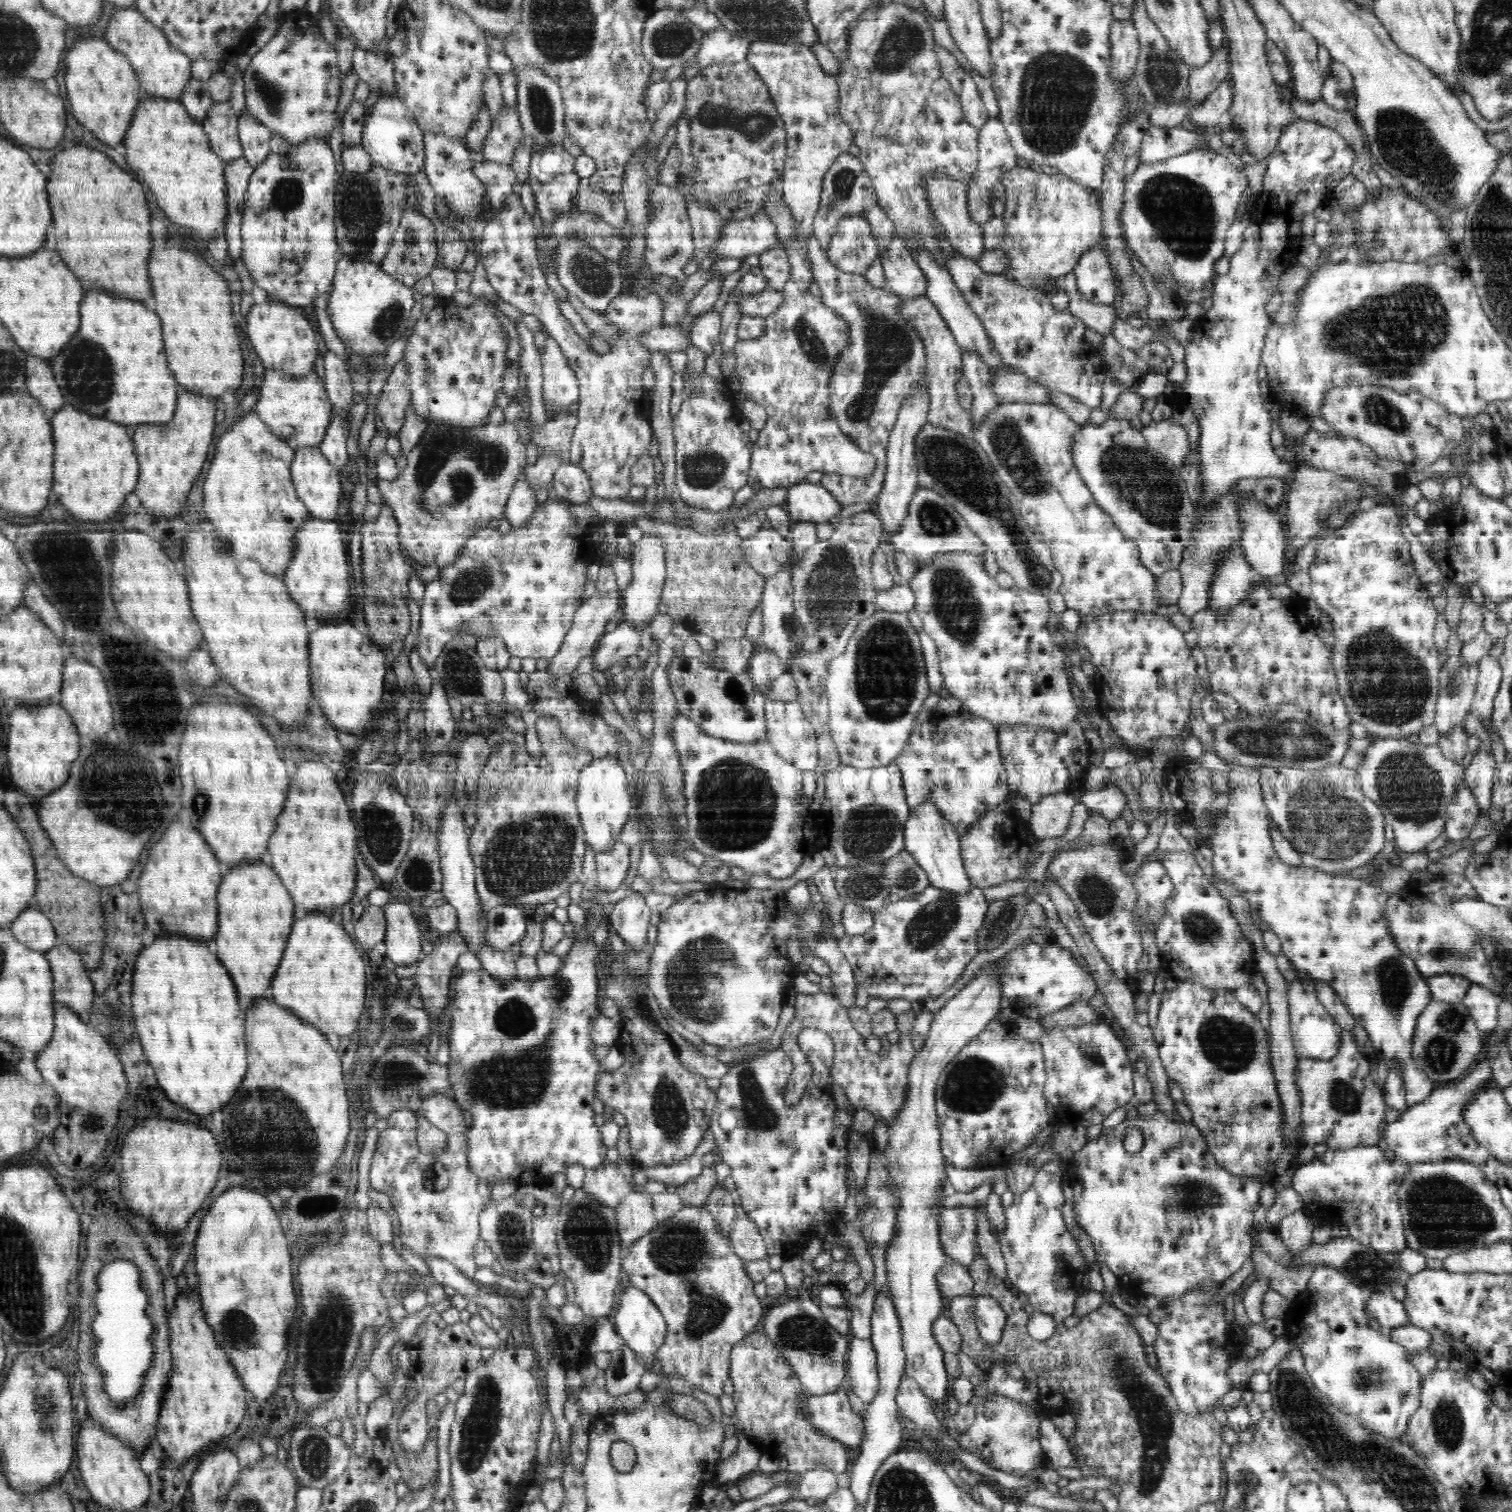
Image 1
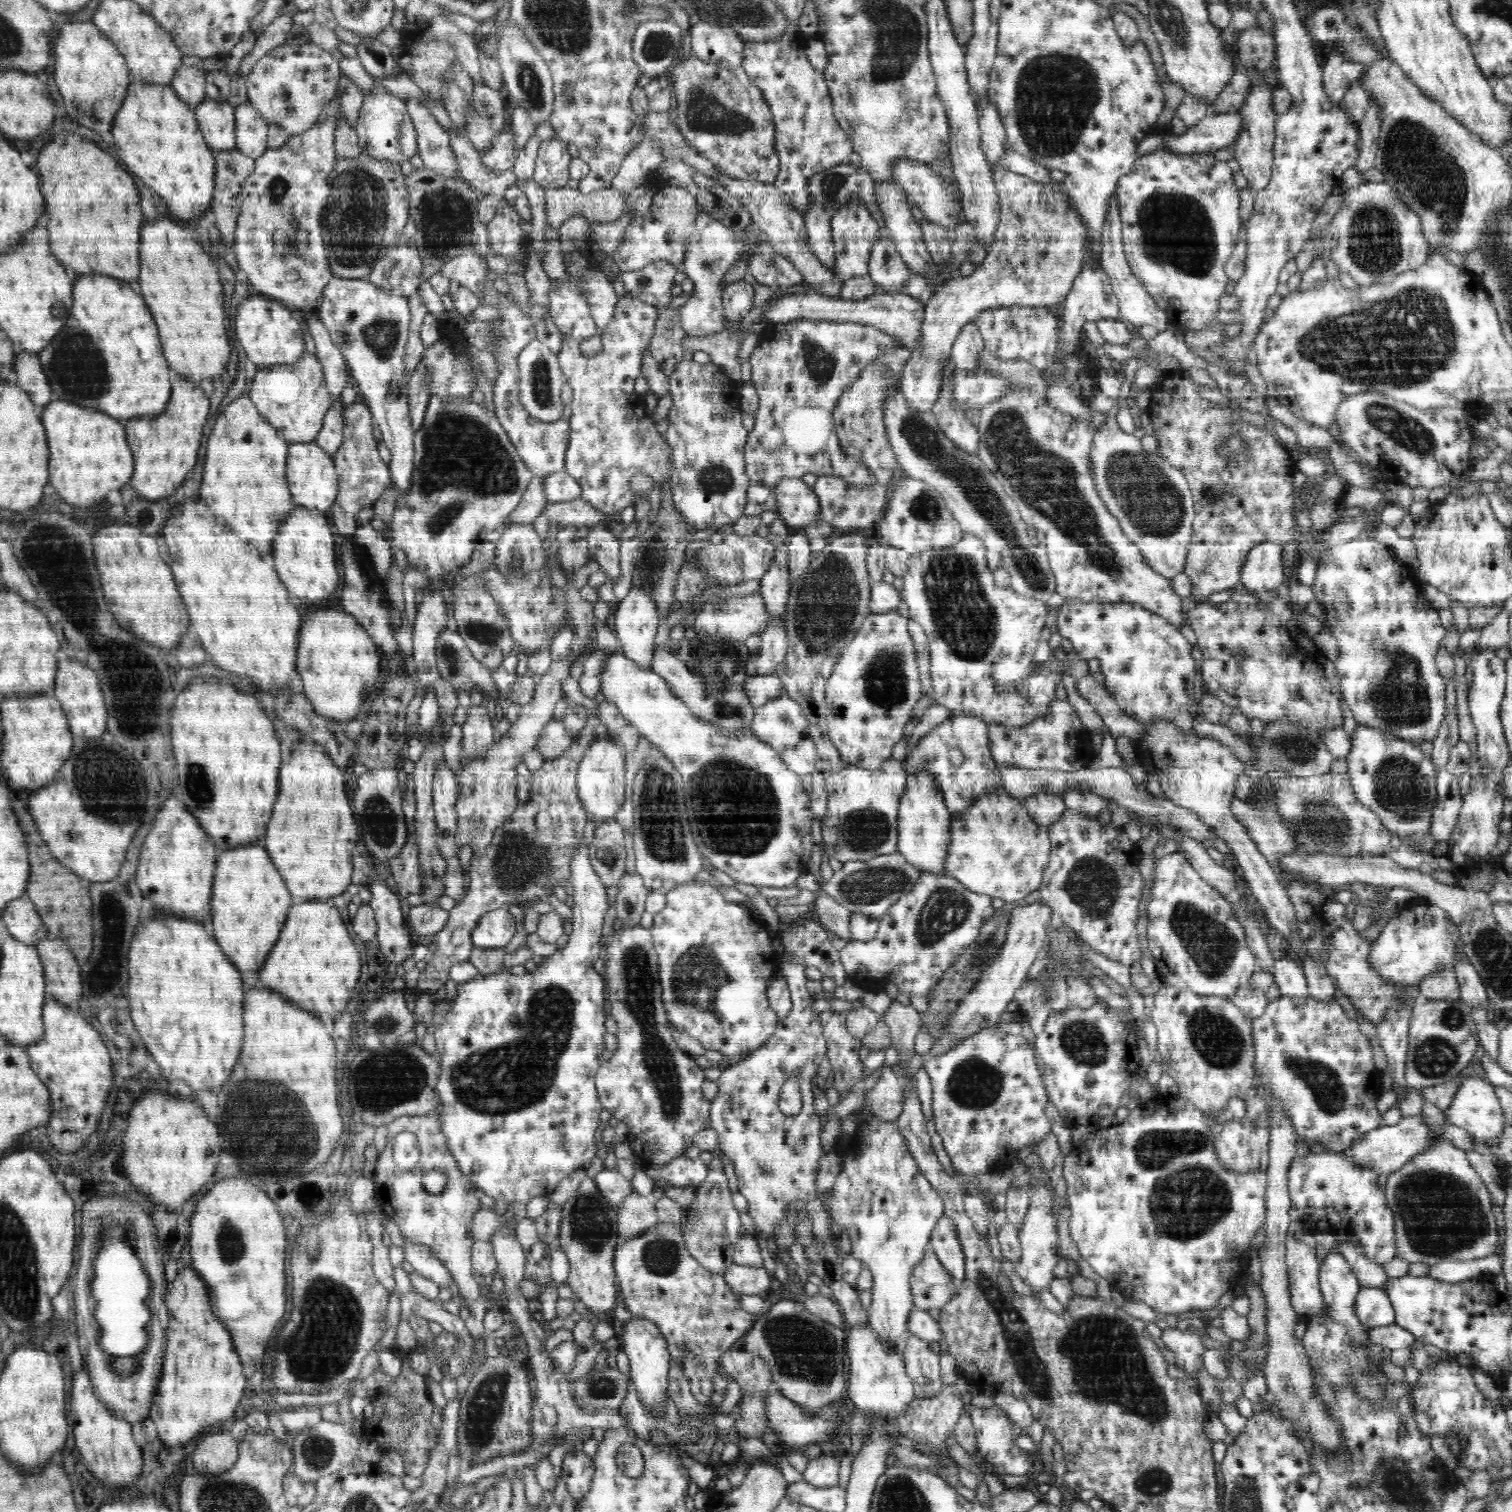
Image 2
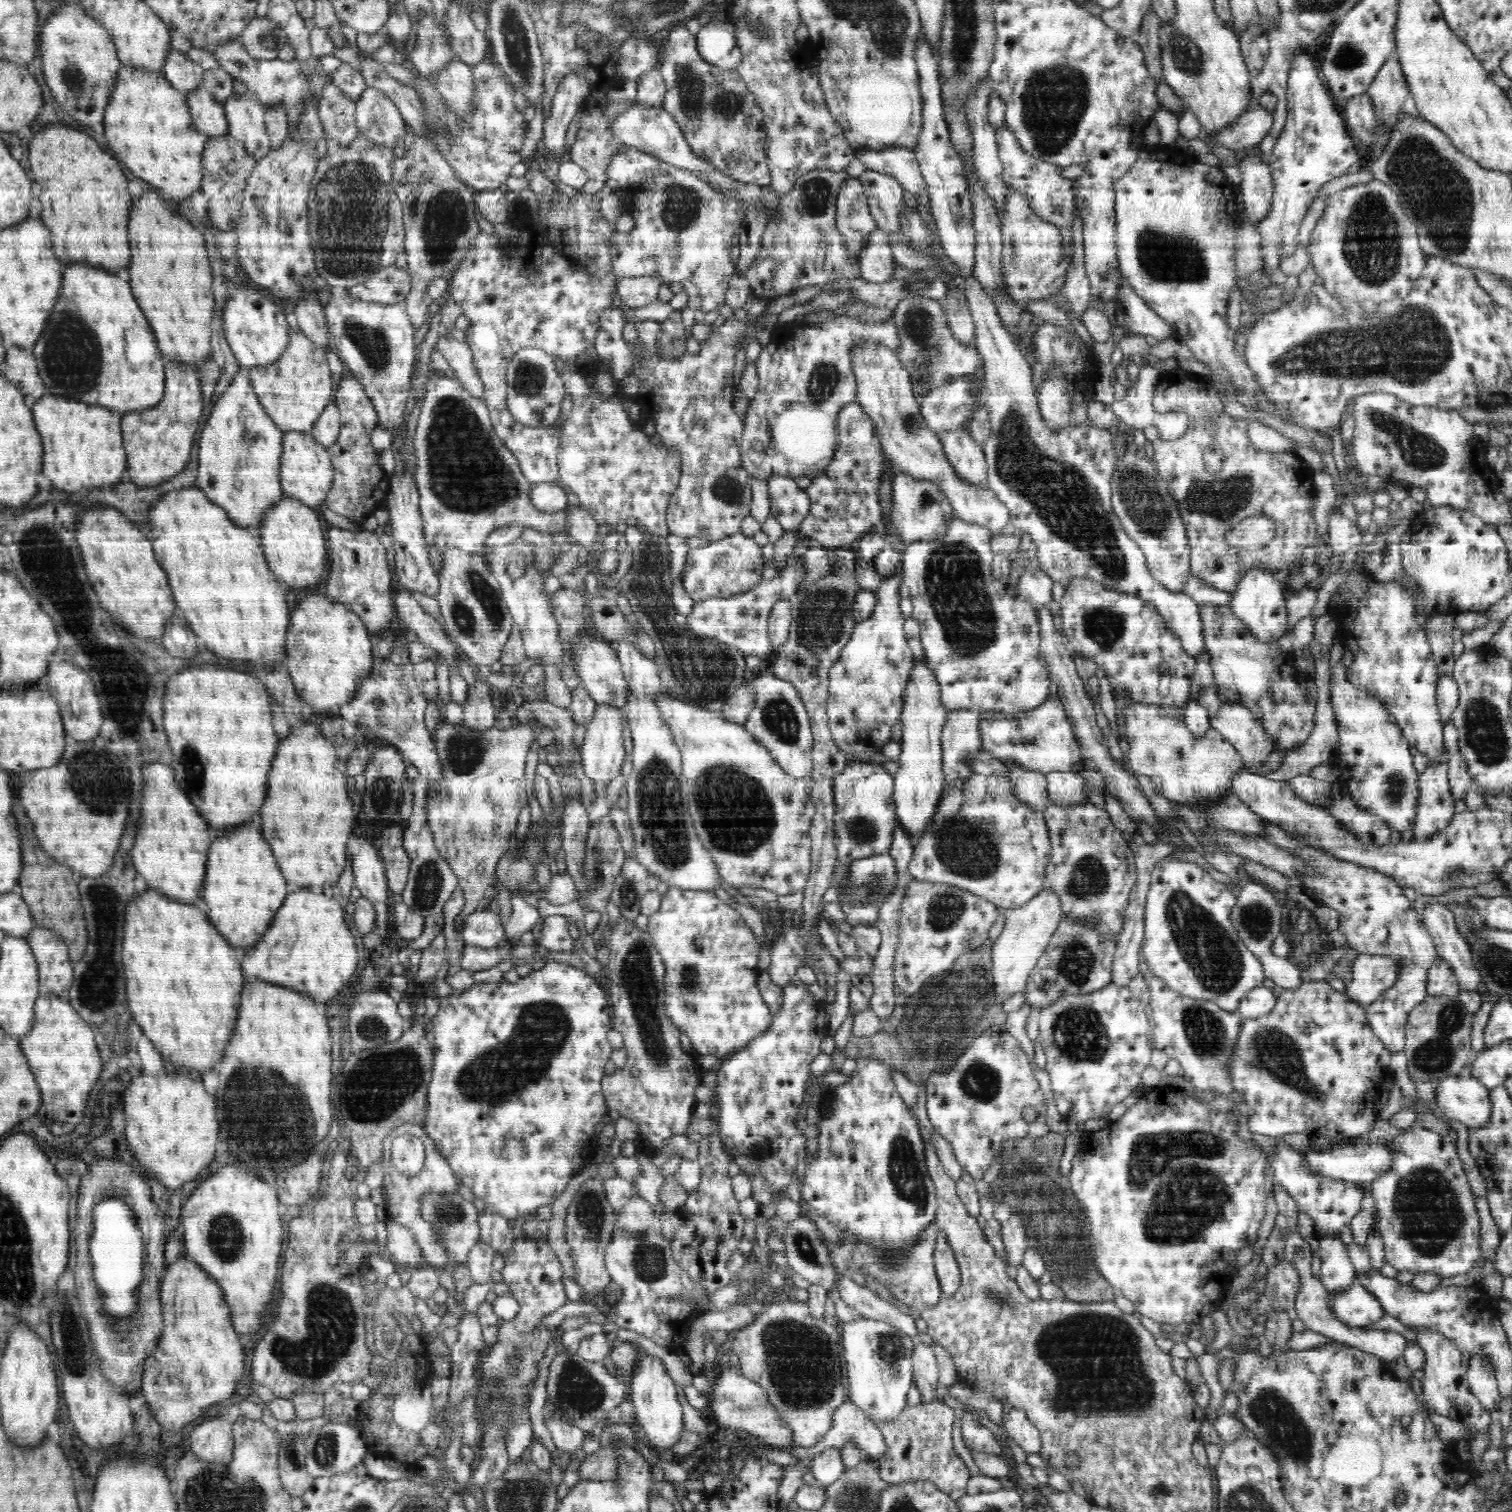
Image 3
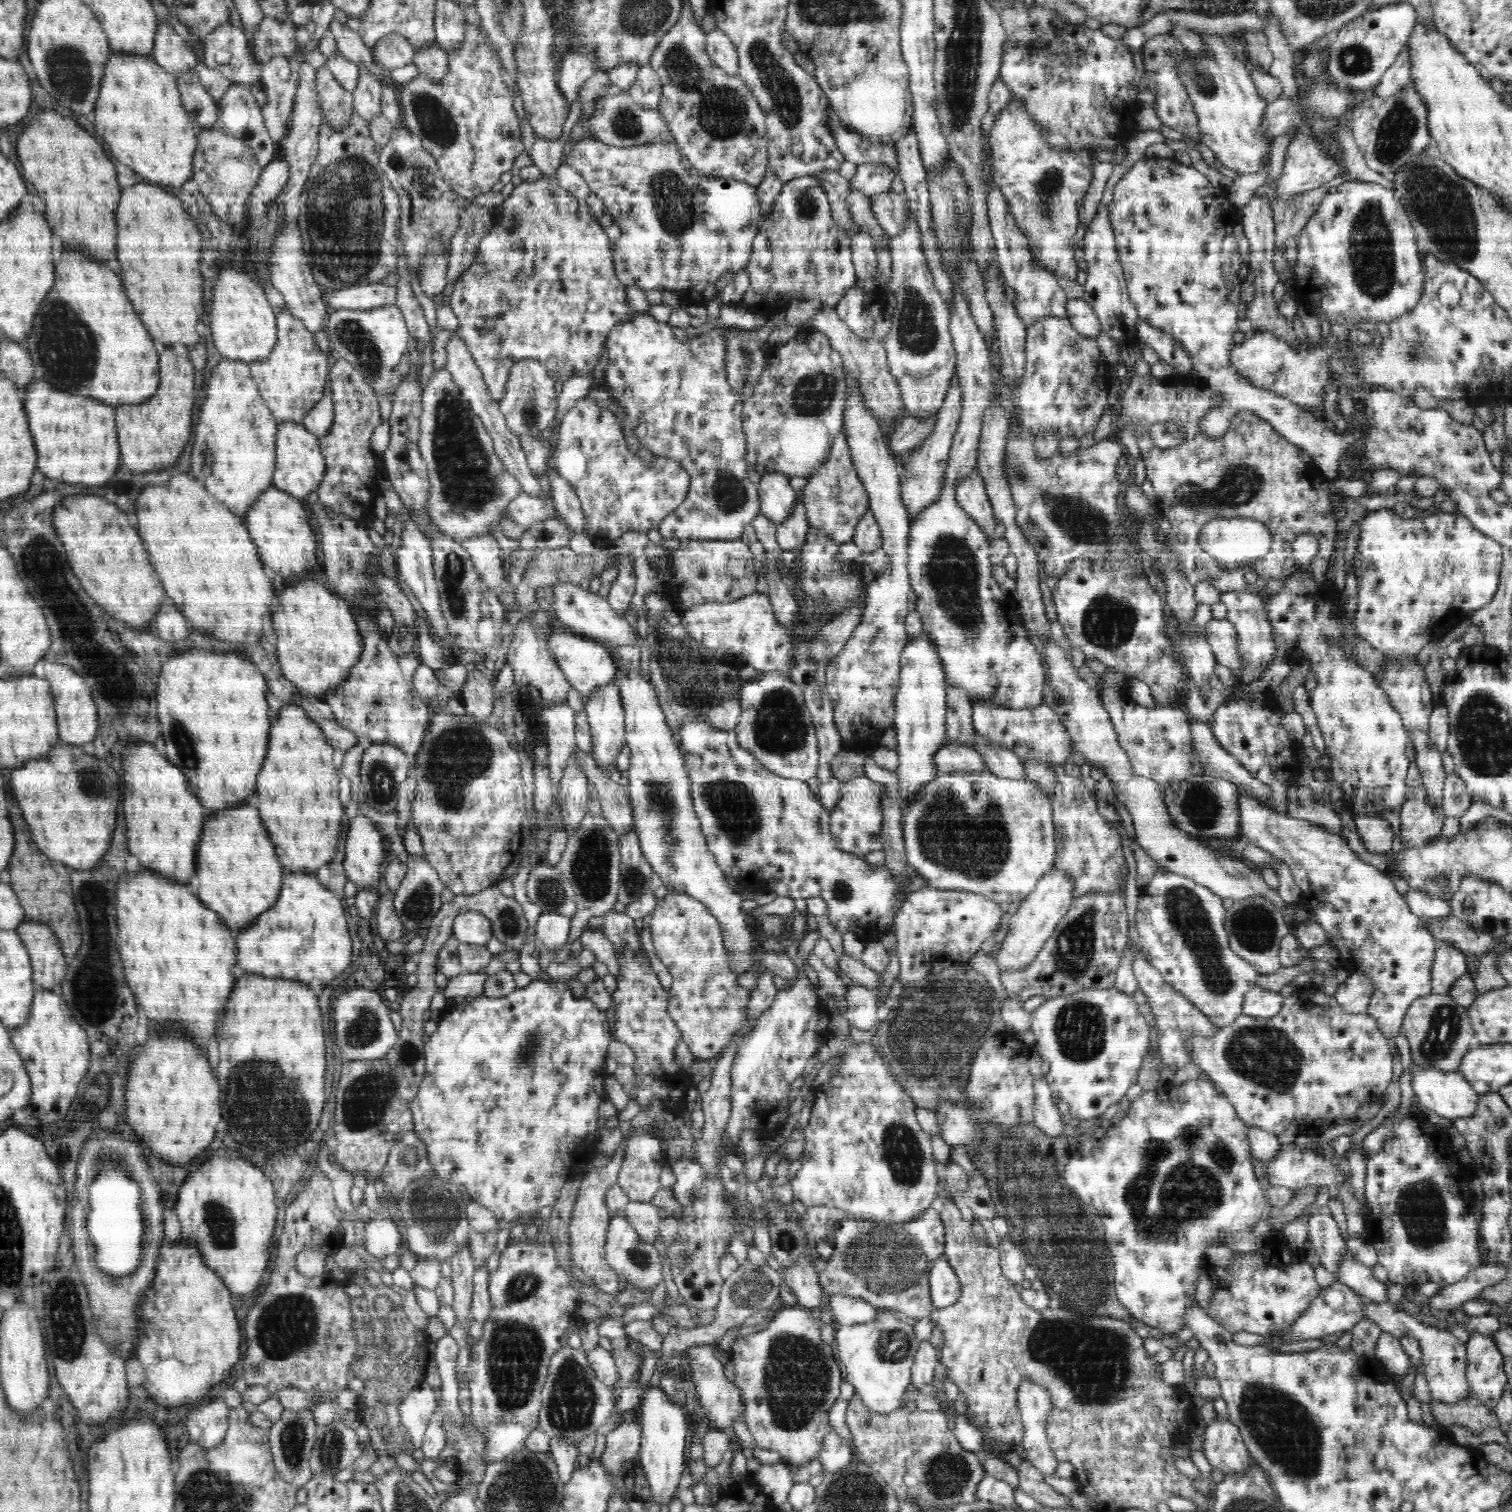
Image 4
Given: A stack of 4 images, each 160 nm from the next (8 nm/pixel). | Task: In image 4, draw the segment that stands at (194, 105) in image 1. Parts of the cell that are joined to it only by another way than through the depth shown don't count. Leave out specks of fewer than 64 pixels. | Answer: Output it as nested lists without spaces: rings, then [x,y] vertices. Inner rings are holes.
[[[169,22],[158,23],[152,58],[172,76],[191,71],[198,59]]]

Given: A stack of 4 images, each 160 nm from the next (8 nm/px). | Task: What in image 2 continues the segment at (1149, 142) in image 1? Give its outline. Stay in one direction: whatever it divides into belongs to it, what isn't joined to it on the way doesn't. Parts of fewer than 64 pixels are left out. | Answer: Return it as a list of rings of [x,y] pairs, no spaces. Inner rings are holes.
[[[1209,113],[1194,127],[1188,128],[1182,136],[1174,136],[1168,130],[1163,131],[1164,146],[1162,149],[1179,155],[1214,153],[1222,148],[1231,148],[1244,126],[1244,118],[1241,118],[1238,113],[1217,115]]]

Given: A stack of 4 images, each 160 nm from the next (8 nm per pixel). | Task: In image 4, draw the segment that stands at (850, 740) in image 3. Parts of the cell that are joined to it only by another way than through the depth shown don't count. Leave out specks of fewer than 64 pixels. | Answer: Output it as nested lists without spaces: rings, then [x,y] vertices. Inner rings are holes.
[[[847,375],[847,387],[849,388],[849,397],[843,412],[843,430],[845,430],[843,433],[852,456],[852,467],[856,468],[856,475],[860,476],[860,482],[863,482],[866,495],[870,499],[870,510],[881,531],[883,543],[881,550],[887,554],[888,561],[885,568],[877,574],[866,589],[865,608],[861,621],[842,650],[826,666],[825,690],[832,698],[833,715],[843,743],[842,750],[867,753],[874,752],[878,748],[884,730],[893,726],[895,717],[895,698],[899,686],[901,650],[904,650],[908,640],[908,629],[905,625],[906,616],[909,614],[908,597],[913,592],[907,571],[911,518],[908,517],[906,506],[902,501],[898,458],[892,455],[888,449],[886,433],[882,430],[878,419],[874,417],[874,413],[864,403],[862,393],[856,387],[856,378],[852,375]]]

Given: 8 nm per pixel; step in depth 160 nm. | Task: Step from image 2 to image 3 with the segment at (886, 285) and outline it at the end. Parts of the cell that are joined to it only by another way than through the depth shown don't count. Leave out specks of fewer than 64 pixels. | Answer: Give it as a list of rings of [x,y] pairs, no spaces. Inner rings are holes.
[[[876,228],[872,231],[859,254],[858,265],[864,280],[882,283],[894,274],[896,260],[889,245],[889,235],[883,230]]]

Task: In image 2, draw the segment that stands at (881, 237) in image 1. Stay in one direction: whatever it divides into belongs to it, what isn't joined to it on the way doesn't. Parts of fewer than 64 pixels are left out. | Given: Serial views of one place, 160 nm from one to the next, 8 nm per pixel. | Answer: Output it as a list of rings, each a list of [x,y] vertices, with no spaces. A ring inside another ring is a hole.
[[[842,163],[832,168],[814,173],[809,178],[809,194],[811,206],[804,212],[804,222],[806,227],[809,250],[820,261],[824,269],[835,269],[835,244],[832,240],[831,220],[833,214],[842,206],[846,205],[851,198],[862,198],[872,217],[878,221],[880,227],[884,227],[883,214],[879,206],[875,203],[875,180],[861,166],[856,167],[850,163]]]

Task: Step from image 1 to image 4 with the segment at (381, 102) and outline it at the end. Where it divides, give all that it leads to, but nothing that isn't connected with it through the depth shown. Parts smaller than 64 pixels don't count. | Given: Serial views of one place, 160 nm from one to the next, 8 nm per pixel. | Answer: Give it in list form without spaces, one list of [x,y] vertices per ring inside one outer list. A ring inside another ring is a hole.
[[[364,65],[359,66],[359,79],[353,90],[354,111],[367,123],[375,116],[382,114],[380,101],[382,100],[382,83],[378,77],[368,71]]]

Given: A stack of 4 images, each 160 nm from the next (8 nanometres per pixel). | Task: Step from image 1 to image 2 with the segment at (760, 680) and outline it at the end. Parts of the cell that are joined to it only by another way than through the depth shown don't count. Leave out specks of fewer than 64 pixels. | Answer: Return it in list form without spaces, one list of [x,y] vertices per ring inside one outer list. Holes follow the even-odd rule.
[[[782,619],[767,622],[760,635],[761,645],[757,650],[755,667],[758,675],[774,674],[775,668],[787,653],[787,627]]]

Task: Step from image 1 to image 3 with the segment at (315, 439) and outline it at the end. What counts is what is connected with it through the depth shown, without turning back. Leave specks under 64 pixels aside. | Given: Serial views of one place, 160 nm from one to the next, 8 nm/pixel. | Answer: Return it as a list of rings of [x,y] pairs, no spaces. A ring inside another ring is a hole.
[[[290,329],[287,333],[289,345],[283,355],[269,365],[254,365],[247,373],[260,404],[280,430],[310,433],[324,408],[334,401],[336,385],[328,368],[326,352],[300,329]]]

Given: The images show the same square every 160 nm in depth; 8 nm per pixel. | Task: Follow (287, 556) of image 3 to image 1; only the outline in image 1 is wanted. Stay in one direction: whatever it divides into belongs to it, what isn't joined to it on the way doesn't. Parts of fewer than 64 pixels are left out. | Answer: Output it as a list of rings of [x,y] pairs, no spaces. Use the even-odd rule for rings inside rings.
[[[310,516],[305,525],[296,532],[293,538],[295,551],[287,569],[281,576],[290,597],[304,611],[305,616],[317,619],[330,618],[332,614],[338,614],[338,612],[346,610],[346,608],[351,606],[351,601],[354,600],[350,593],[350,568],[346,559],[348,558],[346,556],[348,545],[342,539],[342,534],[344,533],[335,520],[321,520]]]

